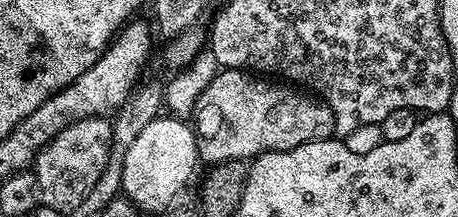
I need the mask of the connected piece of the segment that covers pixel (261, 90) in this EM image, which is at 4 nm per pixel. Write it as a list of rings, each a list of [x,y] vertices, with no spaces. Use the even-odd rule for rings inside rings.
[[[227,68],[218,71],[217,76],[211,78],[207,88],[199,94],[191,113],[191,127],[197,134],[198,157],[212,166],[228,160],[249,162],[254,156],[265,152],[286,152],[307,142],[330,139],[335,133],[335,118],[333,111],[308,91],[250,74],[240,68]]]

